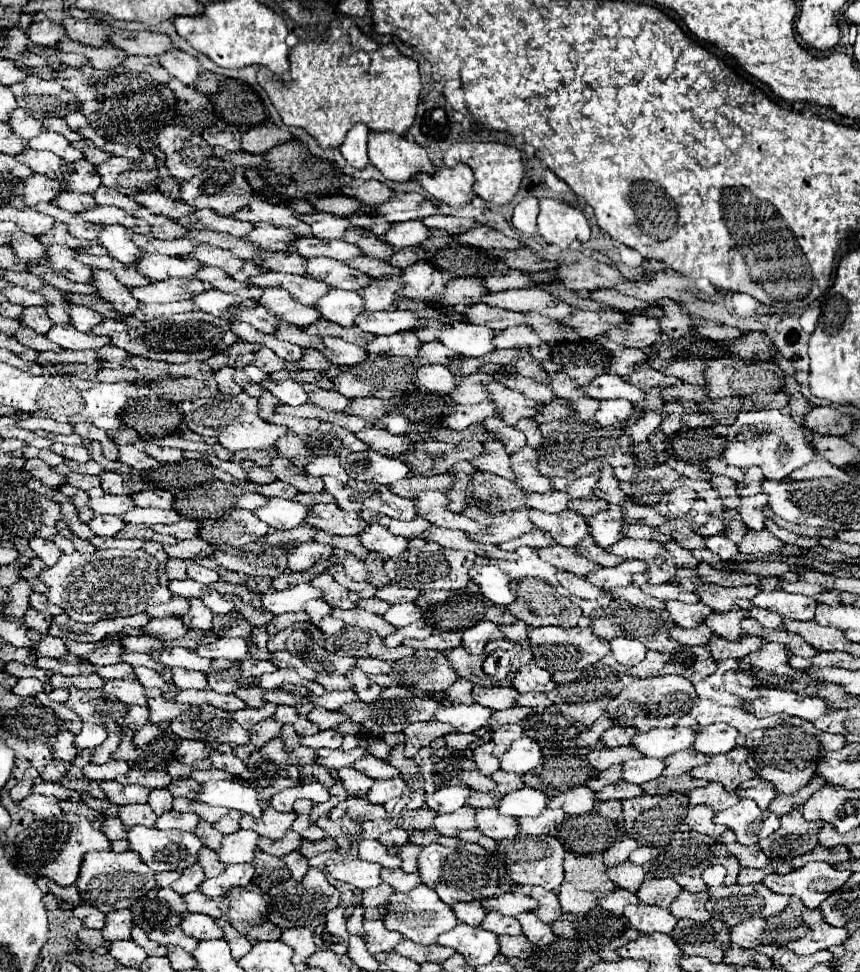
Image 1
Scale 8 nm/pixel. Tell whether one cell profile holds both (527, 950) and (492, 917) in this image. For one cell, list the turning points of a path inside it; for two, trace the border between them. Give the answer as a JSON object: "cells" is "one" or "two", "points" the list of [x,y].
{"cells":"two","points":[[498,937],[502,935],[522,935]]}

